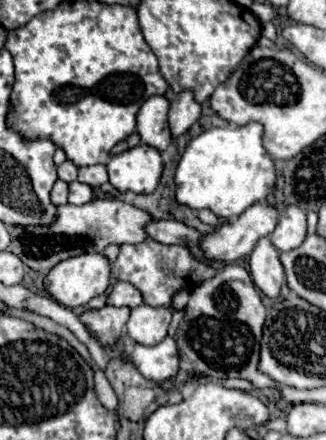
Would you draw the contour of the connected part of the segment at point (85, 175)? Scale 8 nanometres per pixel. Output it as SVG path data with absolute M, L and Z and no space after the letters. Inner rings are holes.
M90 165L90 167L80 167L78 169L78 181L90 185L90 187L100 187L102 183L108 181L108 171L106 165Z

